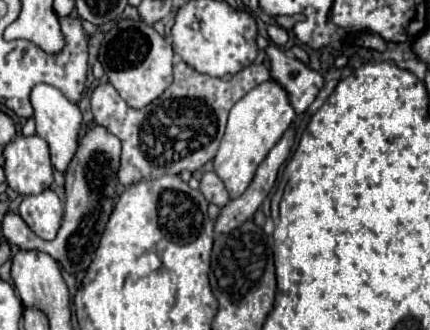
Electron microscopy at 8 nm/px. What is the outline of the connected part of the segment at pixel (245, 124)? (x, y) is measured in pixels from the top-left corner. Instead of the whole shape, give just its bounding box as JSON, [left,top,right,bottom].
[213,79,295,199]

